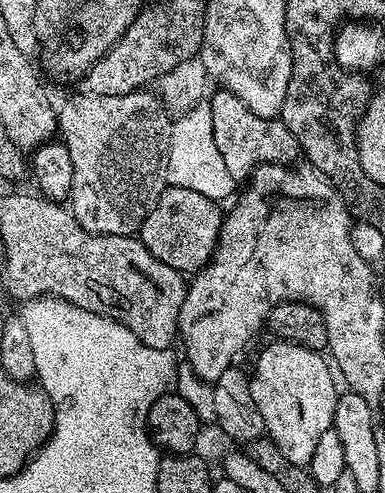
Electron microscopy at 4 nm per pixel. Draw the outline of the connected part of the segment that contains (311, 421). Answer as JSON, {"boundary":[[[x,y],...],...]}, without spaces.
{"boundary":[[[274,339],[271,345],[259,351],[254,373],[252,369],[249,374],[252,400],[264,419],[270,440],[288,455],[292,464],[303,467],[309,466],[320,435],[333,426],[333,406],[340,396],[340,389],[334,386],[331,362],[322,356],[319,350],[296,341]]]}

